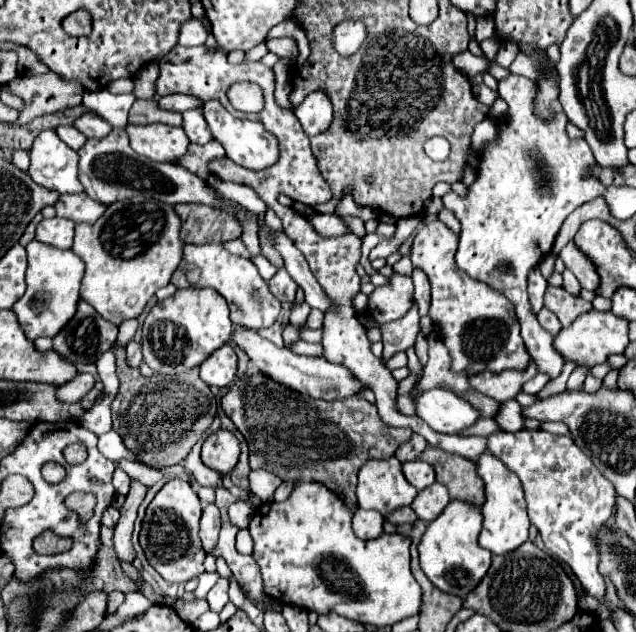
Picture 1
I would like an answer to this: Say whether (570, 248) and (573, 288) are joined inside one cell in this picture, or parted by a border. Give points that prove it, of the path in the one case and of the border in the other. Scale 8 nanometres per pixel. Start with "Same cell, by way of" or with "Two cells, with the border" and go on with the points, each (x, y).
Two cells, with the border (565, 268), (569, 268), (574, 273), (574, 276), (576, 276), (578, 282), (581, 284), (581, 289)

